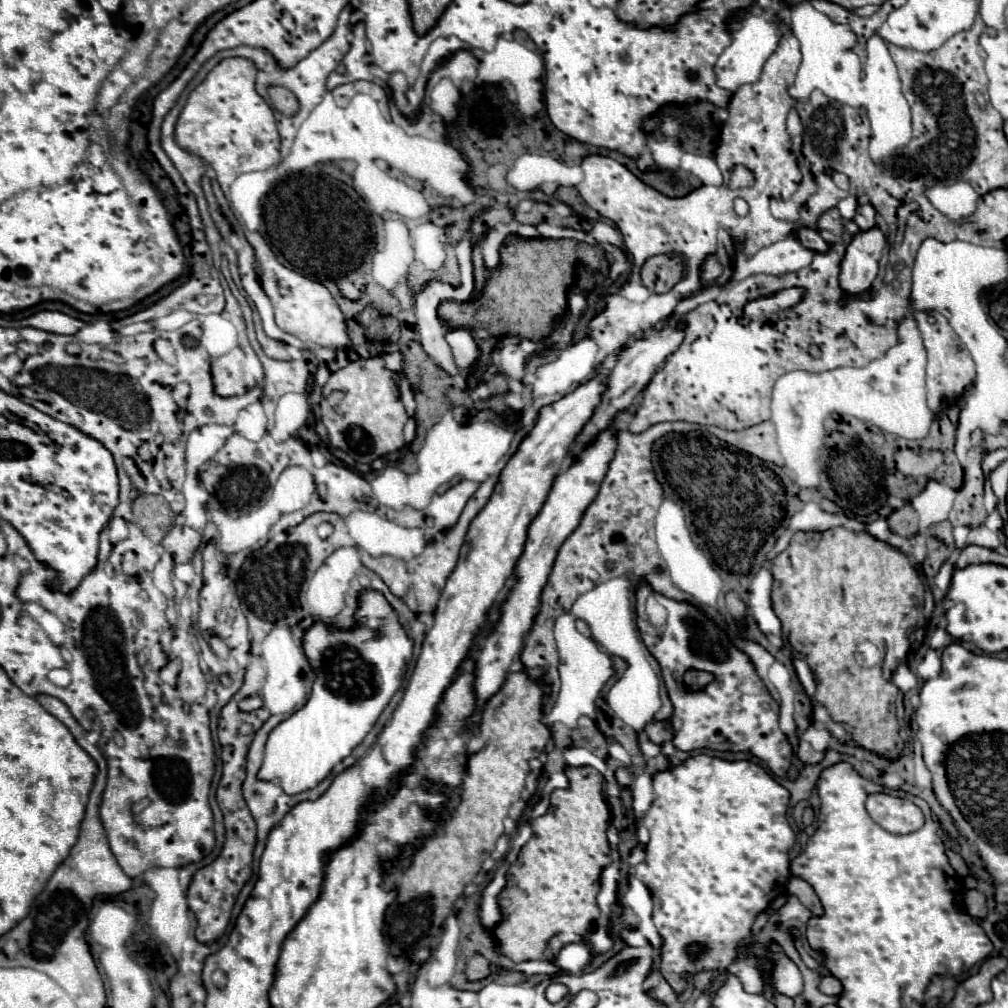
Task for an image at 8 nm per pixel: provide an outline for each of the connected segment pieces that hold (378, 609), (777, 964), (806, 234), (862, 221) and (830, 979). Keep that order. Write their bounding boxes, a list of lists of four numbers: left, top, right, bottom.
[[258,591,412,795],[766,945,804,997],[796,227,830,253],[854,203,876,231],[820,975,842,995]]

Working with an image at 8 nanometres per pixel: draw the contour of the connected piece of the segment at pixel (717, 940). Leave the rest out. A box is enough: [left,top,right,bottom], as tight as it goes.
[634,755,796,993]

